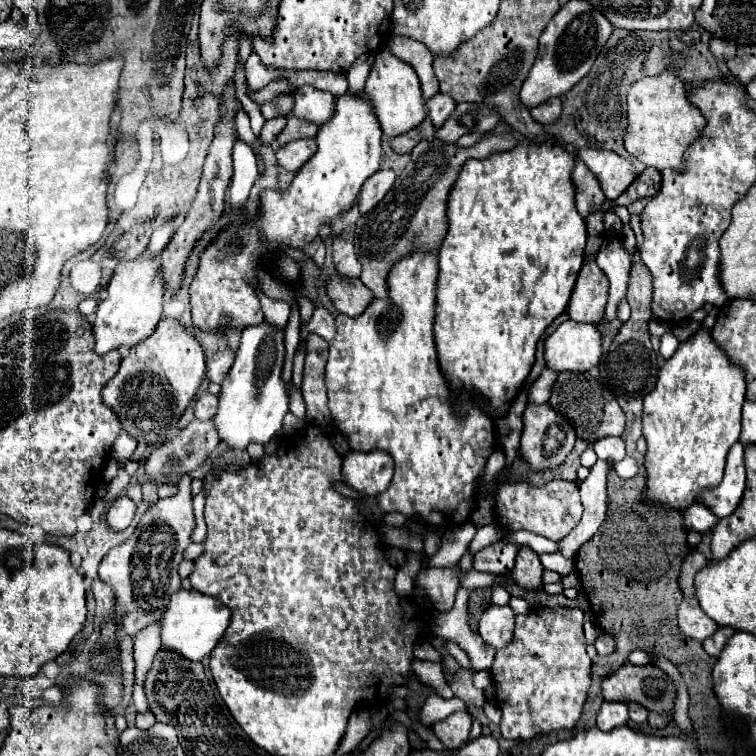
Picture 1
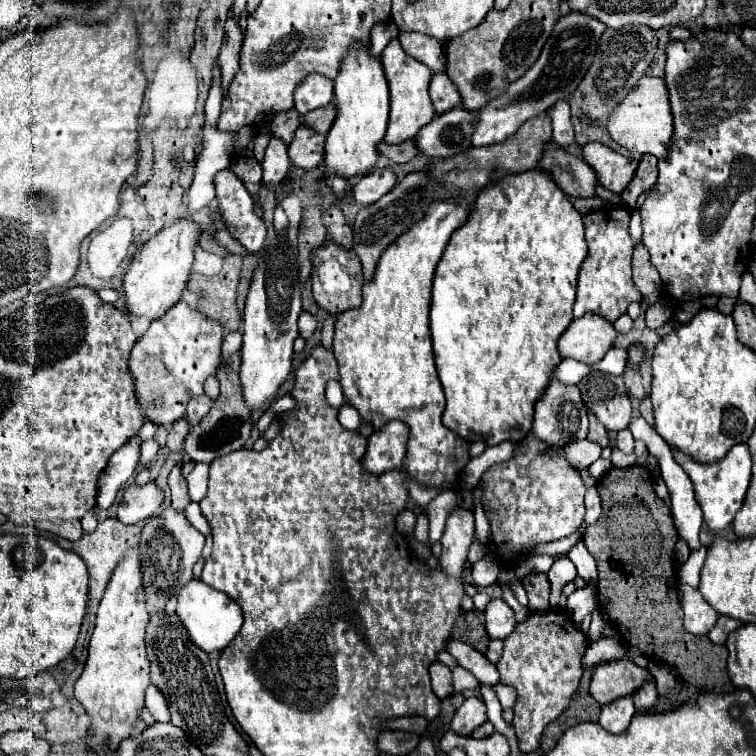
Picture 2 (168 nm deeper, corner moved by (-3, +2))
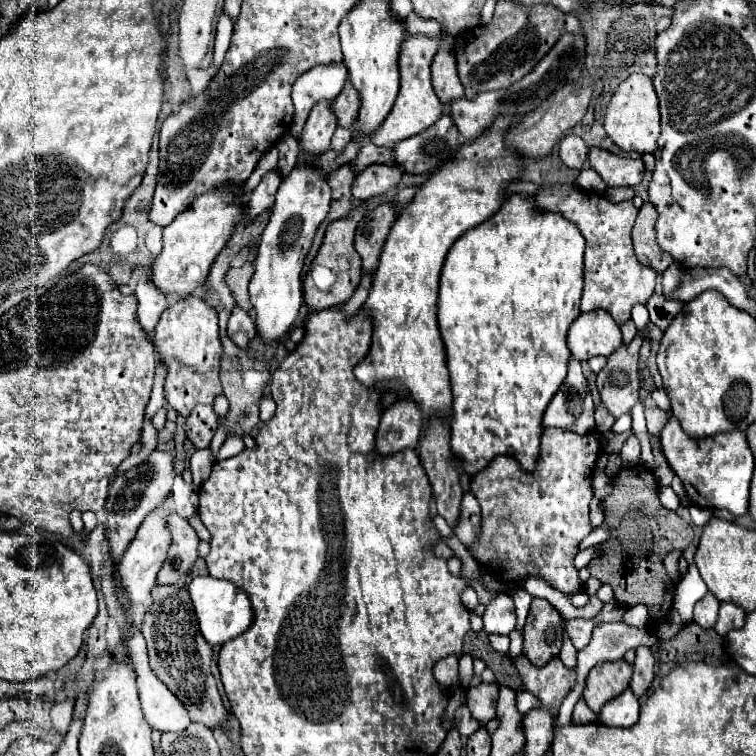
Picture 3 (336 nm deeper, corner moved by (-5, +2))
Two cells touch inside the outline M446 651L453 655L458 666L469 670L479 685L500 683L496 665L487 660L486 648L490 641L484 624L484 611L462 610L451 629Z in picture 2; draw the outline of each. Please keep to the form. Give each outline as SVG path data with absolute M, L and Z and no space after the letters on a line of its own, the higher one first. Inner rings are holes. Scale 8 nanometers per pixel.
M478 609L462 610L451 629L450 637L465 642L465 644L470 644L475 650L485 655L490 637L485 629L484 611Z
M451 638L448 641L446 651L453 655L457 664L459 664L458 666L469 670L477 678L479 685L495 685L500 683L496 665L489 662L482 652L478 652L470 644Z

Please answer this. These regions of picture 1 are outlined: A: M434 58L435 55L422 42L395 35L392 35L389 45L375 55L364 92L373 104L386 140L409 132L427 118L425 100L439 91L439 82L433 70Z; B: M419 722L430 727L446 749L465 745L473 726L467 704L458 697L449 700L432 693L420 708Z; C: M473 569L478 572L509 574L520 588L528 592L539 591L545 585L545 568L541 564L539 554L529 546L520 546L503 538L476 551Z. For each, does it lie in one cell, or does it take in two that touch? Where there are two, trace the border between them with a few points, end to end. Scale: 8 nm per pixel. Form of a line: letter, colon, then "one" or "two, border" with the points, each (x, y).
A: two, border (388, 45), (393, 53), (403, 59), (415, 71), (424, 101)
B: two, border (467, 711), (454, 711), (443, 719), (436, 721), (430, 727)
C: two, border (521, 546), (515, 560), (509, 574)

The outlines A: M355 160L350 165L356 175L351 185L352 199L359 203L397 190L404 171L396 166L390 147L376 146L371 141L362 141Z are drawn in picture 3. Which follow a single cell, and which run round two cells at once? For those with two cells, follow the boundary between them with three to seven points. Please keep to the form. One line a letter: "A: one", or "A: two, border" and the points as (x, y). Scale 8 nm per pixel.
A: two, border (395, 165), (386, 163), (367, 165), (356, 175)

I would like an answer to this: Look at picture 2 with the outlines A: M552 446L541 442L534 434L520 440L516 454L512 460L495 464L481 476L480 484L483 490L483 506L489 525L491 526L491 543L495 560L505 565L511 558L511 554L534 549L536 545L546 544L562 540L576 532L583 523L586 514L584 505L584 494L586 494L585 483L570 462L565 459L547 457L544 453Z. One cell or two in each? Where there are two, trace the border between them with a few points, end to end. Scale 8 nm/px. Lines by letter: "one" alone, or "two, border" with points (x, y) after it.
A: one

